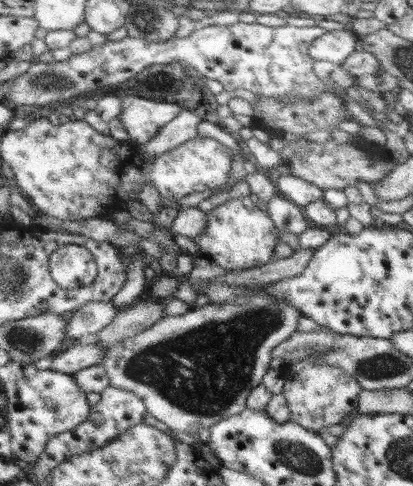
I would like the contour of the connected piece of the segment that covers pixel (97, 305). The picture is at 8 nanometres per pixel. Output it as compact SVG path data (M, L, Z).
M92 302L70 316L68 338L82 338L88 334L100 333L116 320L122 311L114 302Z

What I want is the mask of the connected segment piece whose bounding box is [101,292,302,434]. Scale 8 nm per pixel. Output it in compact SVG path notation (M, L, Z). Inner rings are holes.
M253 292L251 297L237 298L232 303L209 304L183 315L166 316L146 332L109 348L101 365L106 366L111 386L136 393L146 401L150 412L172 430L195 434L200 426L210 428L246 408L248 395L271 369L274 347L298 331L300 316L299 309L287 300Z

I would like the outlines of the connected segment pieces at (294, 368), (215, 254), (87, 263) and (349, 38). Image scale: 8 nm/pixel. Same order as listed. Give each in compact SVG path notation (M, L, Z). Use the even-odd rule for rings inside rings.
M303 361L296 365L280 366L278 370L284 378L282 393L290 409L290 418L308 430L319 432L324 427L337 425L342 418L352 415L358 408L358 399L363 388L340 368L312 365Z
M250 197L226 200L223 205L205 212L206 227L203 234L194 238L200 249L200 256L226 271L240 271L269 264L275 258L276 244L281 240L281 232L272 223L270 215L258 208Z
M62 244L51 259L51 272L63 288L80 289L93 286L99 276L94 254L80 244Z
M350 29L326 31L308 47L313 60L327 60L334 66L341 66L348 55L359 49L359 37Z

